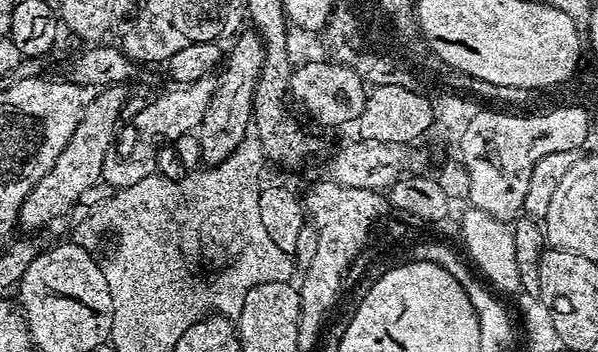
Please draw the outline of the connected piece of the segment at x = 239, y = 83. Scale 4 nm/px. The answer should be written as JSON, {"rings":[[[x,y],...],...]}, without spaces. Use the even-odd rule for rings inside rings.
{"rings":[[[252,30],[243,31],[232,44],[232,50],[230,46],[228,54],[229,60],[217,77],[215,96],[207,110],[206,118],[198,129],[200,161],[208,168],[221,166],[249,137],[248,126],[250,130],[254,118],[253,96],[264,68],[264,41],[258,33]]]}

